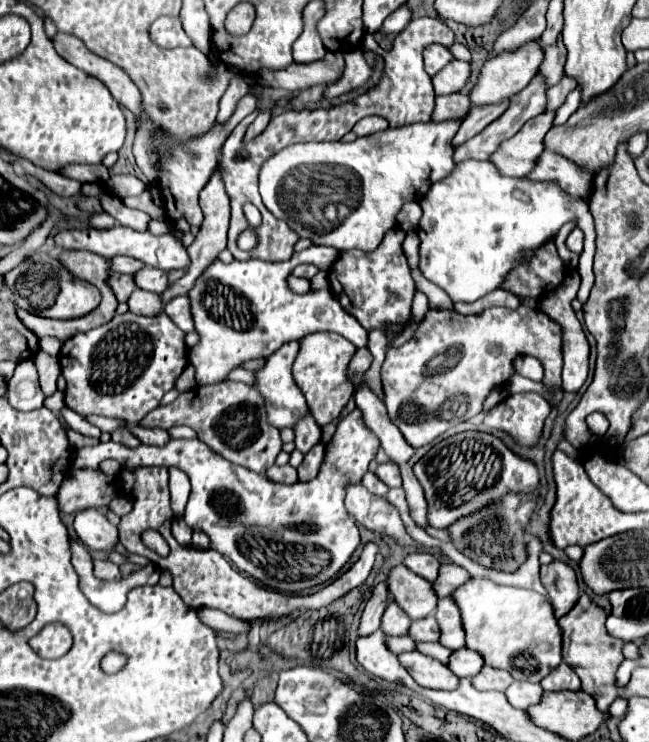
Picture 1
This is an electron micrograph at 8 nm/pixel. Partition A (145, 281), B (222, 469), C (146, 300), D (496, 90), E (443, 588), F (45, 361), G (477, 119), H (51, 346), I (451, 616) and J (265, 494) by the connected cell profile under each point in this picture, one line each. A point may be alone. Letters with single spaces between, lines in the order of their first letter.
A
B J
C
D
E
F
G
H
I

